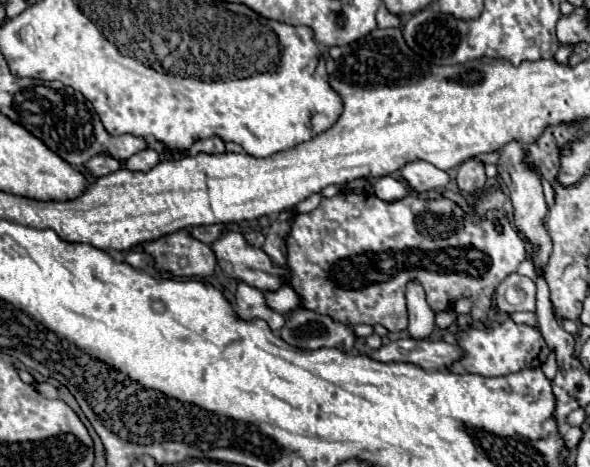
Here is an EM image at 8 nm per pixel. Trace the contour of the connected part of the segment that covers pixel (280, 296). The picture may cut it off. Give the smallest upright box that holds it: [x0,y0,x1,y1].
[265,286,301,312]

